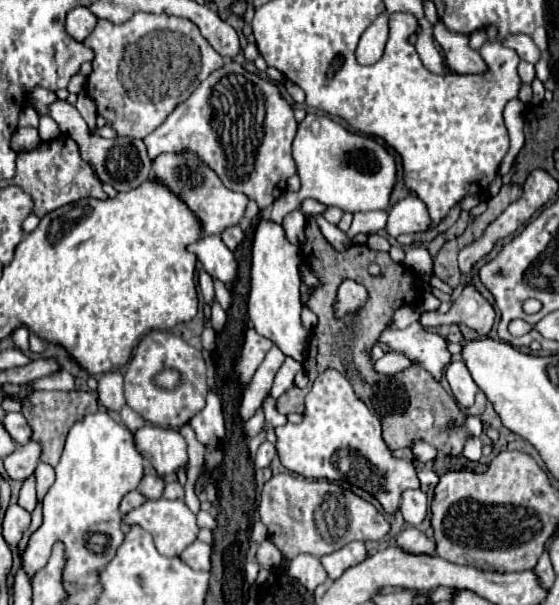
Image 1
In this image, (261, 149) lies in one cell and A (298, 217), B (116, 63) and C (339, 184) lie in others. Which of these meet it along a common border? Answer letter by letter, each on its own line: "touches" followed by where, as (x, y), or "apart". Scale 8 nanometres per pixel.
A: apart
B: touches (185, 99)
C: touches (291, 151)

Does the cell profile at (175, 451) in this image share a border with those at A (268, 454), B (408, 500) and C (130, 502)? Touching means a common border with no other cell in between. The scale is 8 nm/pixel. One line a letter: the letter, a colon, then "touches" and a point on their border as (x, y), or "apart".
A: apart
B: apart
C: apart

